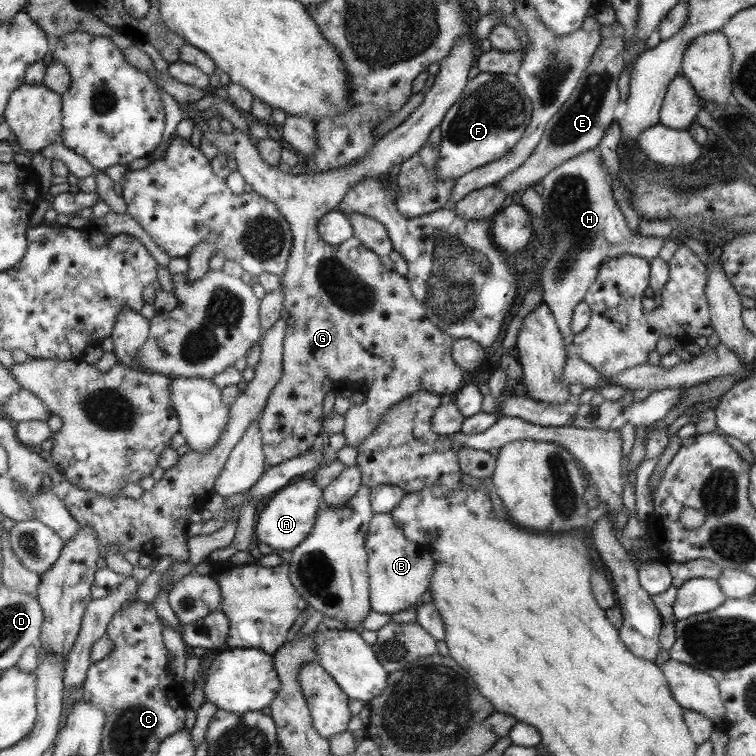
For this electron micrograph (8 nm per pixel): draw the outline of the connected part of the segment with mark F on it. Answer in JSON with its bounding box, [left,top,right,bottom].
[436,72,532,179]

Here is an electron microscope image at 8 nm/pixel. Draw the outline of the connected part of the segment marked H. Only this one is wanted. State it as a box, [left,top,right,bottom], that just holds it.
[539,149,667,351]

